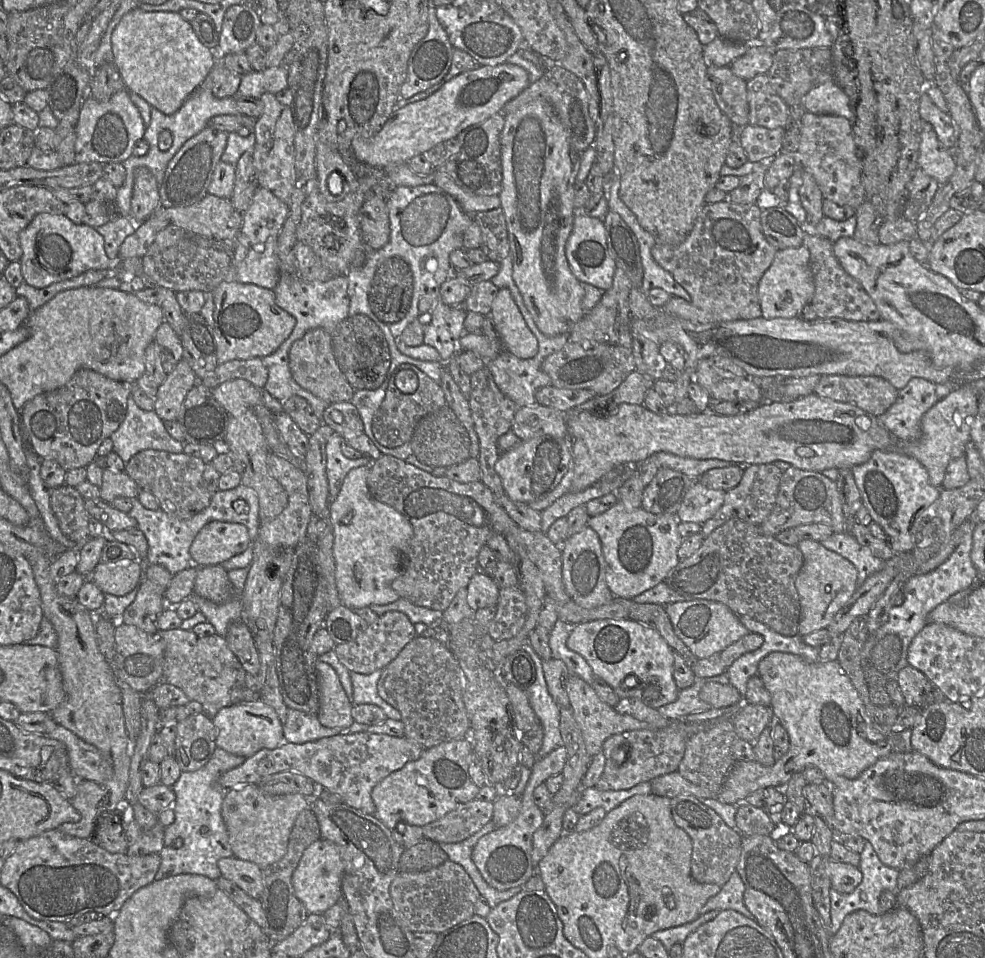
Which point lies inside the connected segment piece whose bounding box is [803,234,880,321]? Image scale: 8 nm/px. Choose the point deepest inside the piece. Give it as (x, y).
(837, 294)

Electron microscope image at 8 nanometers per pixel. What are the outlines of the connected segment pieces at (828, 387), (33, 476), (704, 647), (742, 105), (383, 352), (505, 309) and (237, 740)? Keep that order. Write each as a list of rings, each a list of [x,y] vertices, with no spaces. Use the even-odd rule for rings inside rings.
[[[822,375],[813,393],[834,401],[853,404],[878,417],[894,403],[898,391],[887,380],[879,376]]]
[[[30,447],[26,448],[28,472],[28,486],[37,505],[48,534],[65,549],[79,549],[75,542],[68,539],[60,530],[58,520],[50,505],[50,489],[41,478],[42,458]]]
[[[710,600],[675,602],[665,606],[675,634],[697,659],[720,654],[729,645],[749,634],[739,616],[725,604]]]
[[[712,64],[707,68],[707,81],[717,105],[732,124],[739,127],[749,124],[747,81],[736,76],[729,66]]]
[[[348,315],[331,333],[335,359],[349,384],[357,390],[375,390],[388,381],[391,356],[386,338],[368,316]]]
[[[499,289],[490,314],[484,317],[492,320],[505,350],[520,359],[530,359],[537,354],[538,340],[527,326],[509,289]]]
[[[263,702],[236,703],[220,709],[212,718],[217,747],[241,757],[250,757],[261,749],[274,749],[287,742],[283,724],[276,711]]]

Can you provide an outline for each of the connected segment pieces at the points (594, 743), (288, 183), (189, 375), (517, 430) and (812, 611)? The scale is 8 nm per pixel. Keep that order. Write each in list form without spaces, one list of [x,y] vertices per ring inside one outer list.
[[[570,674],[567,682],[567,693],[574,719],[581,730],[586,751],[591,758],[602,752],[604,741],[612,735],[632,730],[653,729],[649,723],[638,720],[633,715],[618,713],[614,707],[598,697],[591,685],[576,675]]]
[[[264,93],[260,97],[263,112],[256,119],[252,130],[256,144],[252,151],[260,187],[270,190],[280,200],[290,205],[297,182],[295,169],[295,129],[291,107],[281,104],[275,94]]]
[[[181,360],[159,385],[154,400],[156,414],[163,421],[178,421],[187,393],[198,382],[196,374],[187,361]]]
[[[538,403],[524,406],[518,408],[511,431],[521,441],[527,441],[543,435],[566,438],[569,436],[567,414]]]
[[[803,539],[798,542],[797,547],[804,557],[803,566],[795,581],[801,604],[798,635],[803,637],[829,627],[834,616],[857,590],[858,573],[850,561],[823,547],[818,541]]]

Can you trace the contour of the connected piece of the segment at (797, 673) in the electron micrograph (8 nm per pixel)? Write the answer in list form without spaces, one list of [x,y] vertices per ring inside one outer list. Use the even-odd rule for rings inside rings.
[[[772,652],[760,661],[757,676],[770,693],[770,708],[774,719],[786,729],[789,735],[789,750],[771,766],[765,766],[756,760],[735,762],[722,789],[717,793],[717,800],[737,806],[759,789],[782,788],[795,773],[803,772],[807,767],[819,768],[827,782],[833,782],[840,776],[855,779],[878,760],[892,753],[887,737],[873,727],[857,690],[838,661],[819,660],[809,663],[794,654]]]

